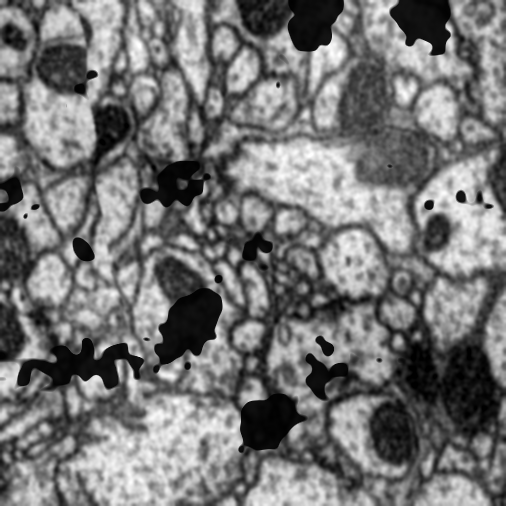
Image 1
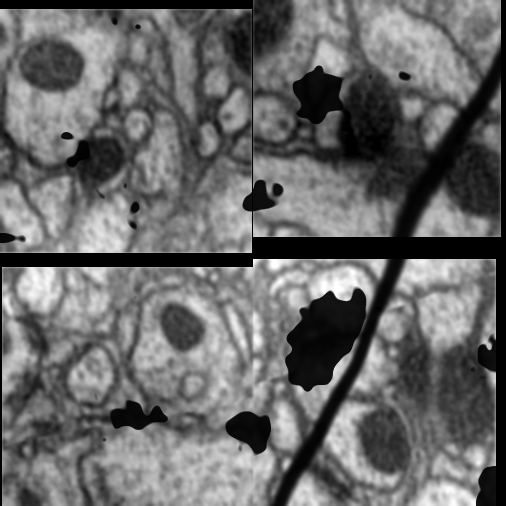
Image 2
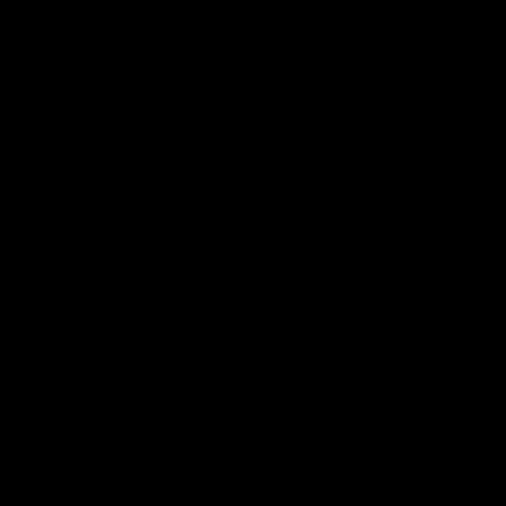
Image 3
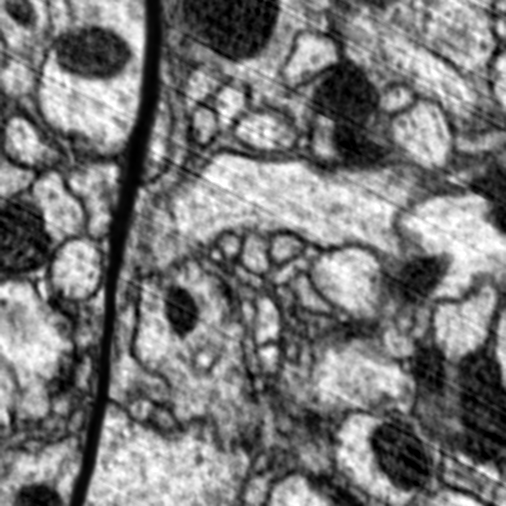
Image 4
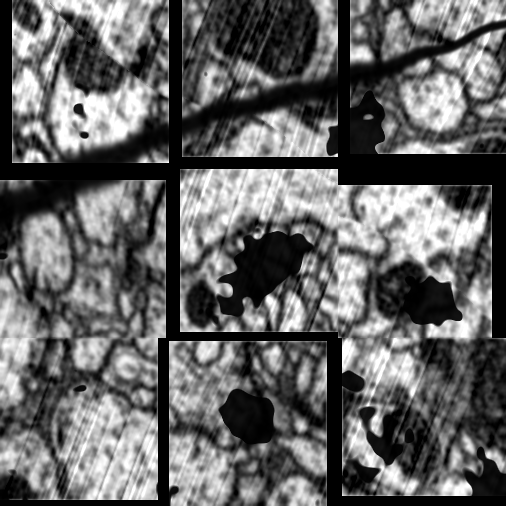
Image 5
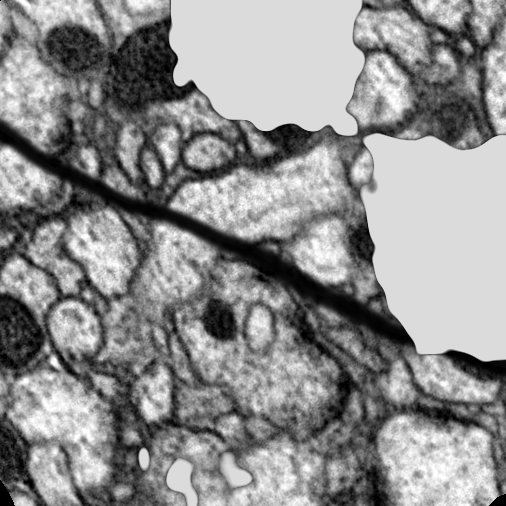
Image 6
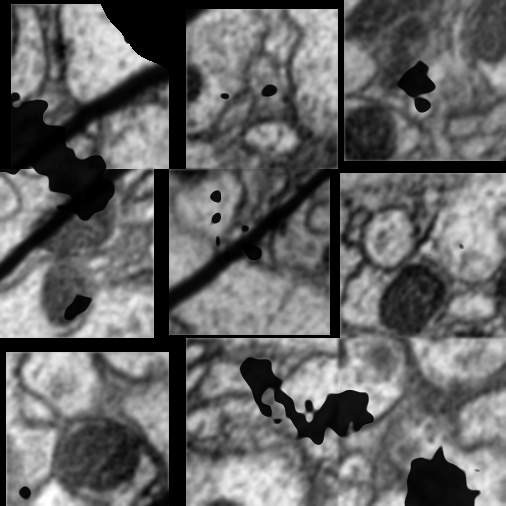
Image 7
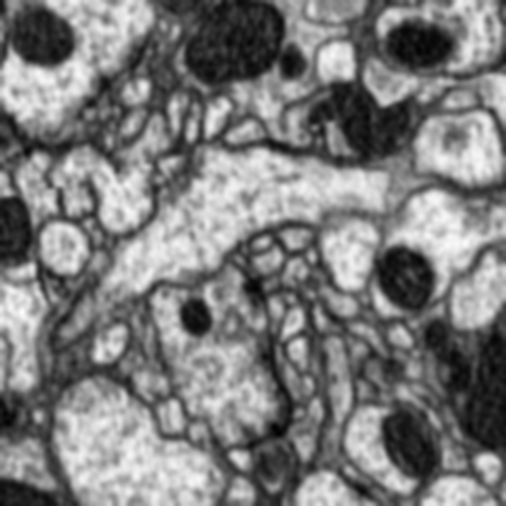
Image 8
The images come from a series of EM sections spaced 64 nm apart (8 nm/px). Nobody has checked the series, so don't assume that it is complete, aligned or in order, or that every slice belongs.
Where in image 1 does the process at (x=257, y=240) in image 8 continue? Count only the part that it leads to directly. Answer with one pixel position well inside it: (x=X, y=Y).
(x=226, y=210)

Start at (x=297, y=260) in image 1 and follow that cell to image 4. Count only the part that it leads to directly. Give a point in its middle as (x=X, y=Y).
(x=307, y=299)

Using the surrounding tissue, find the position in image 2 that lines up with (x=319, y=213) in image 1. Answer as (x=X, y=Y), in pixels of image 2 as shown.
(x=323, y=231)

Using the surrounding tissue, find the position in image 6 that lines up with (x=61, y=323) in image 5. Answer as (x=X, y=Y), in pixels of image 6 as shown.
(x=107, y=379)

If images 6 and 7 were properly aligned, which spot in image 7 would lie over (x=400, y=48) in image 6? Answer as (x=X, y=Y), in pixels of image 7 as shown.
(x=14, y=360)

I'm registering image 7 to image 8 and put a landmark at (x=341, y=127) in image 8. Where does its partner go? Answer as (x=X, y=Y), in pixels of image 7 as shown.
(x=131, y=479)

